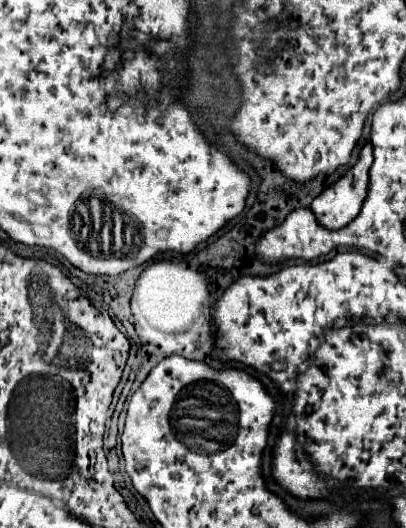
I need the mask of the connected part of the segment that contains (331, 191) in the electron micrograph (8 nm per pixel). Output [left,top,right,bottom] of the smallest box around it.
[311,142,373,230]

